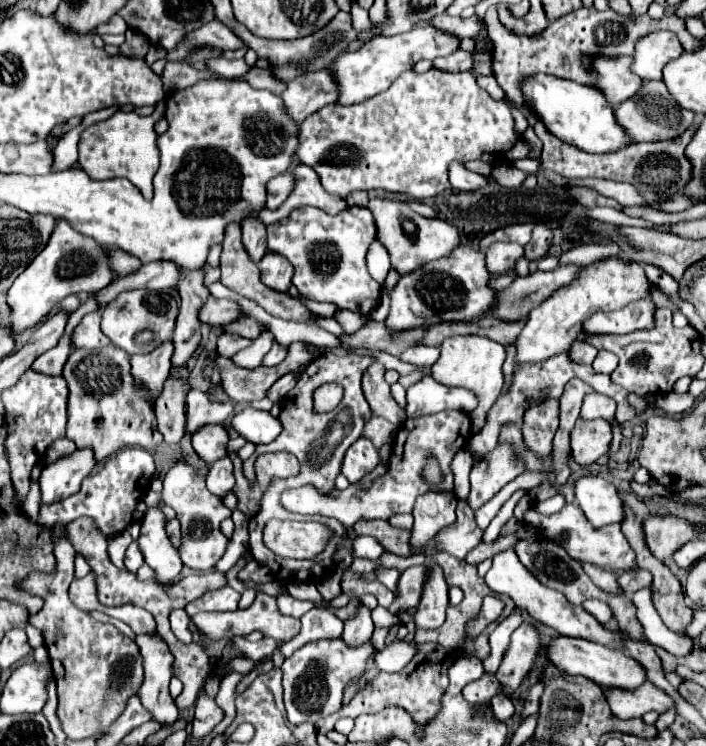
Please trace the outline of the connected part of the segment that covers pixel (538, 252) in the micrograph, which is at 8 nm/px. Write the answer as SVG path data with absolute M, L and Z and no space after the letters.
M538 223L538 225L534 227L534 233L532 233L530 243L524 247L526 259L528 259L528 261L534 261L534 259L540 259L540 257L548 255L550 245L552 245L552 237L554 237L552 227L546 225L546 223L542 223L542 225Z

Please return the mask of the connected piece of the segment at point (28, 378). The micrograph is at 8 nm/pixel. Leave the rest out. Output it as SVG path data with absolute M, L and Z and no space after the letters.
M28 369L22 373L16 385L2 393L6 407L6 457L10 463L12 485L16 493L16 503L22 507L30 489L30 471L36 463L42 461L46 449L66 435L66 401L68 387L64 377L50 377Z

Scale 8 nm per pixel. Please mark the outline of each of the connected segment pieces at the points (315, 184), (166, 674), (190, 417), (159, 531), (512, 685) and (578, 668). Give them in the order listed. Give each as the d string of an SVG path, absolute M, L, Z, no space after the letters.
M298 163L298 165L292 167L292 175L294 175L294 191L280 205L280 209L276 209L276 211L260 211L260 217L262 217L262 221L266 225L274 223L274 221L280 221L282 217L288 217L288 213L294 207L312 205L312 207L324 209L330 215L340 213L340 211L346 209L346 201L342 201L340 197L330 197L330 193L326 193L322 189L314 169Z
M136 637L136 645L140 647L140 653L144 657L144 683L138 691L138 697L144 705L144 709L152 715L152 721L156 721L160 725L172 725L178 719L178 707L168 691L168 683L172 677L170 667L174 663L174 655L170 653L170 649L162 637Z
M212 330L189 378L191 390L186 399L186 431L188 433L196 433L200 427L210 423L224 423L224 419L234 411L232 403L216 403L206 397L210 379L204 379L202 369L208 353L217 349L217 339L218 335Z
M162 505L156 507L148 507L148 511L144 513L142 521L140 521L140 551L144 553L146 563L156 571L156 579L158 581L174 581L182 569L182 561L180 561L180 553L178 549L170 543L168 535L166 535L166 515L162 513Z
M522 623L510 639L510 649L506 651L496 679L504 695L518 689L524 675L534 667L536 657L542 651L542 635L532 623Z
M560 637L550 643L548 659L568 675L584 675L594 679L602 687L620 687L620 689L636 689L646 681L646 669L634 661L624 649L610 649L600 643L592 643L578 637Z

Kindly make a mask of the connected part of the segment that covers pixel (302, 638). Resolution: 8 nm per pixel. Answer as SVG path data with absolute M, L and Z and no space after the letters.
M310 609L308 613L302 615L302 631L294 641L288 641L286 645L280 647L284 657L290 657L296 649L300 649L308 641L316 639L334 639L342 635L342 621L334 617L332 611L328 609Z

